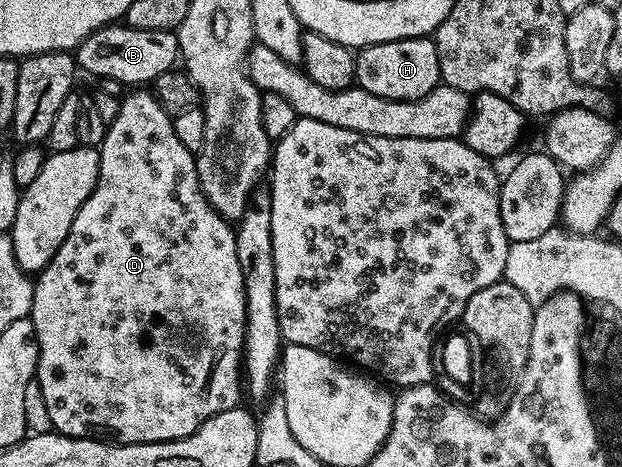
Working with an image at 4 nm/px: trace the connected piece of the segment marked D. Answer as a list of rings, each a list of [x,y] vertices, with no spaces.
[[[146,89],[131,91],[134,92],[122,99],[116,121],[107,126],[106,136],[98,152],[98,180],[88,201],[80,205],[76,221],[72,221],[72,229],[68,237],[64,237],[64,245],[56,249],[52,261],[48,261],[45,269],[37,272],[28,322],[34,327],[34,336],[38,342],[36,382],[44,397],[53,430],[60,435],[81,439],[104,439],[116,443],[163,443],[188,437],[206,419],[243,402],[246,294],[240,261],[236,261],[235,228],[227,219],[220,217],[220,213],[216,213],[216,209],[212,209],[212,205],[204,197],[194,164],[195,152],[184,149],[180,137],[176,137],[170,112],[165,111],[155,94]]]

